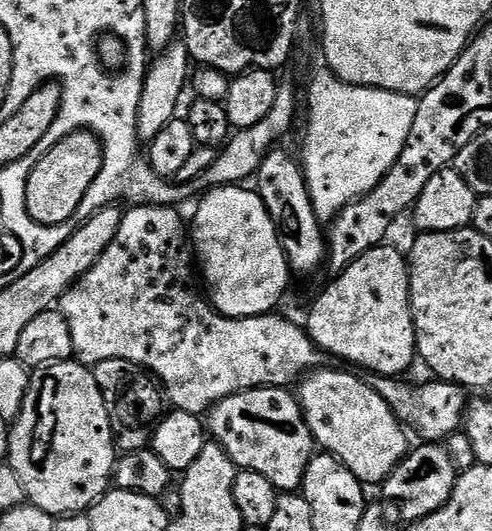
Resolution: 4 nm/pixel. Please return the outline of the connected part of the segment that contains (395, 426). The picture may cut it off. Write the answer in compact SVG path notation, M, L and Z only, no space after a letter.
M313 370L300 381L299 401L301 413L305 416L307 426L311 430L318 449L334 456L362 486L380 486L385 479L396 470L399 462L411 451L411 443L405 437L406 429L391 410L391 406L374 390L372 383L367 379L360 380L349 372L321 372Z

